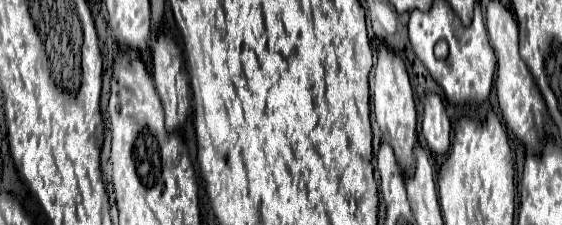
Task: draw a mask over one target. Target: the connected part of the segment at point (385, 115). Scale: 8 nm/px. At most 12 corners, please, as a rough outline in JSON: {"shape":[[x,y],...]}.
{"shape":[[378,45],[374,115],[406,175],[416,105],[404,61]]}

